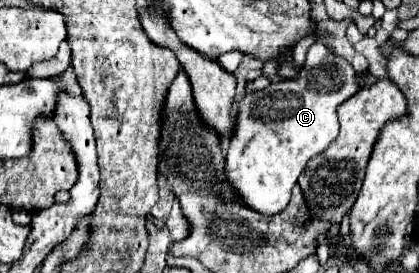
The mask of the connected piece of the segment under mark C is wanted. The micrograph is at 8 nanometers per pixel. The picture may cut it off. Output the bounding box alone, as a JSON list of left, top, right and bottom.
[226,41,360,215]

